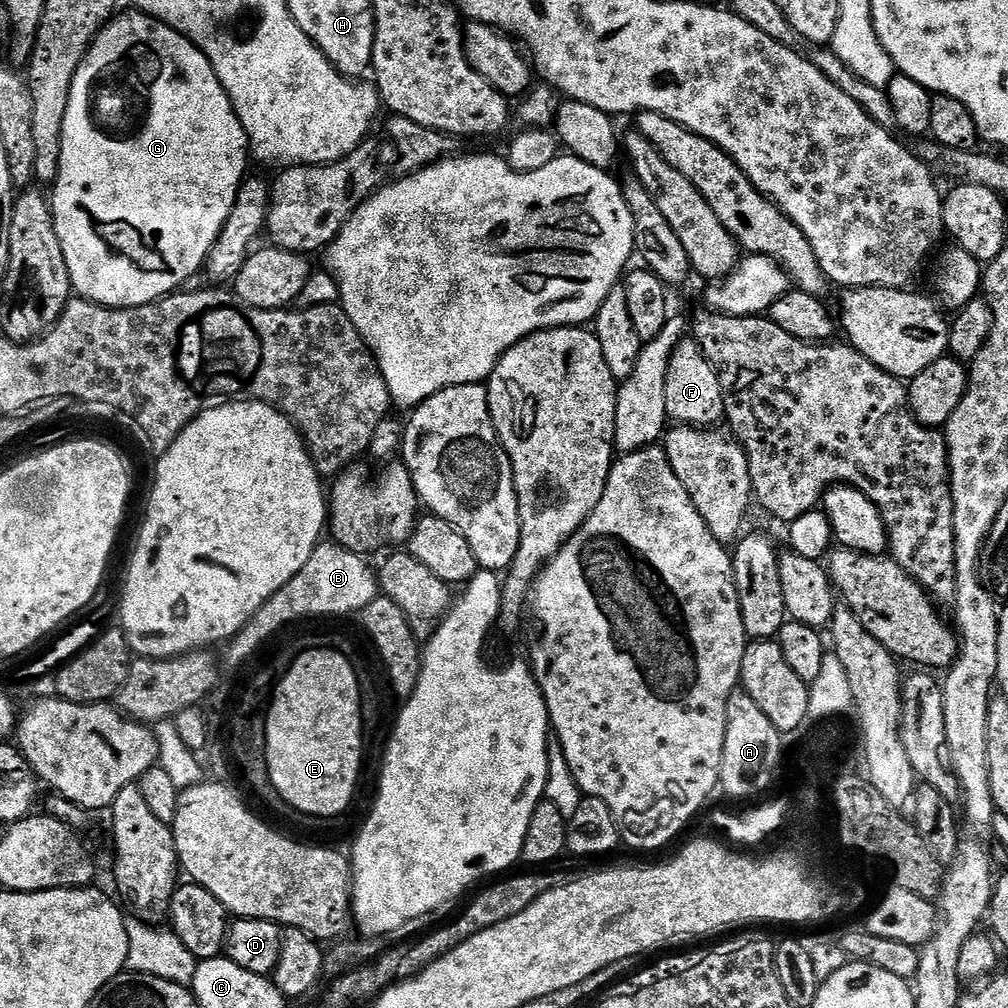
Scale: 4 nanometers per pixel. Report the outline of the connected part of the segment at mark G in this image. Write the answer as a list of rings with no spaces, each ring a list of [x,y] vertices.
[[[121,11],[104,25],[88,47],[84,61],[78,66],[78,74],[74,74],[70,106],[66,106],[66,122],[62,122],[60,169],[50,192],[54,226],[58,242],[62,242],[62,254],[66,258],[73,293],[79,299],[89,300],[91,304],[100,304],[103,308],[146,306],[183,289],[187,285],[184,283],[199,268],[201,271],[205,267],[222,226],[226,226],[230,218],[230,210],[234,210],[236,195],[246,179],[244,167],[250,164],[248,135],[222,82],[218,82],[210,61],[200,53],[195,44],[191,44],[175,28],[146,15],[145,12],[127,11]]]

